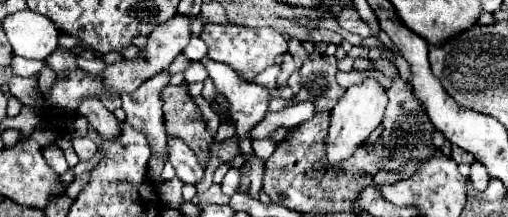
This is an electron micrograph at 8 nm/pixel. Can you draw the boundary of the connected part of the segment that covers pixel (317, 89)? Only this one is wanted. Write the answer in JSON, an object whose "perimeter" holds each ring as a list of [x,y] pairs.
{"perimeter":[[[317,55],[303,63],[299,69],[301,75],[301,89],[295,95],[297,101],[311,101],[315,105],[315,113],[319,111],[331,111],[335,103],[343,97],[345,89],[337,85],[337,59]]]}

